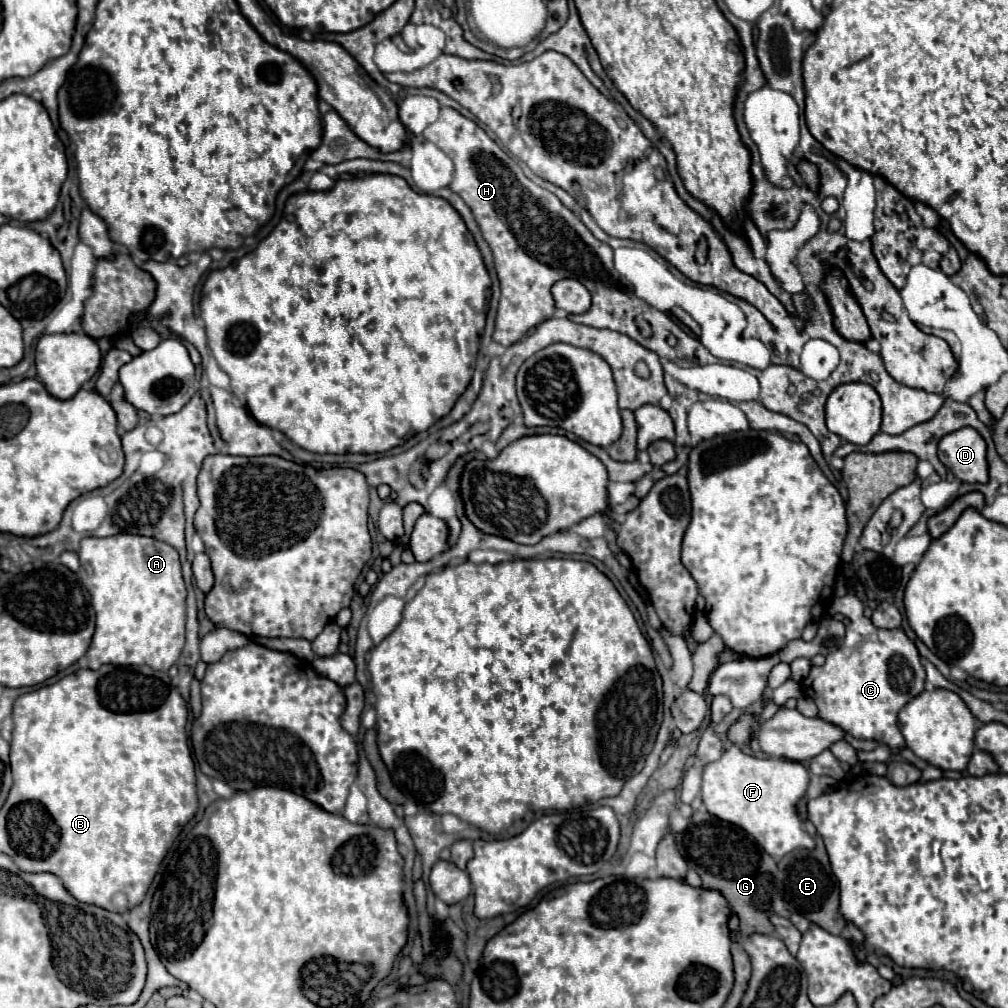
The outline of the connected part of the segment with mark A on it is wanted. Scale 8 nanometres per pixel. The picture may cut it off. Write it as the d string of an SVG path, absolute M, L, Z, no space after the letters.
M121 533L121 535L115 535L115 537L85 537L81 541L81 549L79 549L79 561L81 561L81 569L79 569L79 579L81 583L87 587L89 595L91 595L91 605L95 609L95 635L93 635L93 641L91 641L91 647L87 649L87 659L89 659L89 669L99 669L101 665L105 663L111 663L111 665L149 665L157 671L167 671L181 655L181 649L185 645L185 597L187 597L187 591L185 591L185 581L181 577L181 565L179 565L179 555L177 551L167 545L167 543L161 543L153 537L143 537L143 535L127 535L127 533Z

